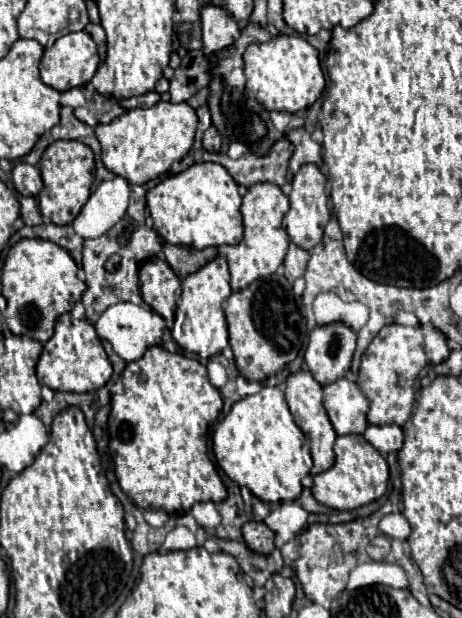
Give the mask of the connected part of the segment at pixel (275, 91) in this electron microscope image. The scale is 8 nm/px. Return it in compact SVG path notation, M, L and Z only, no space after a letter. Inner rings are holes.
M278 35L266 43L252 43L244 51L246 91L268 111L296 113L308 109L323 94L326 81L318 51L302 37Z

